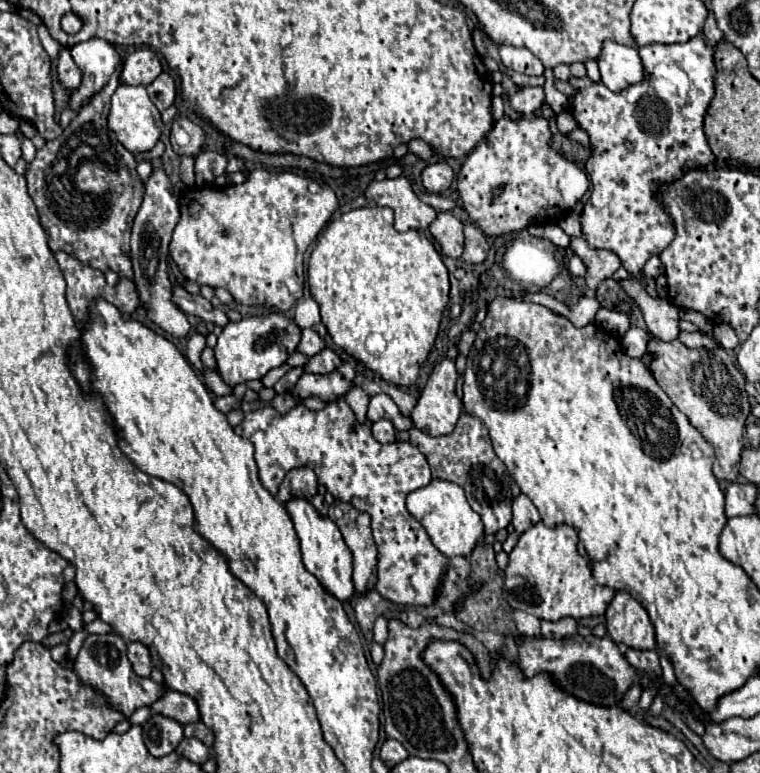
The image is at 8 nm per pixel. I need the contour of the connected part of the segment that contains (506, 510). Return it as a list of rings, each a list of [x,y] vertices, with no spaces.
[[[463,414],[451,434],[437,436],[437,438],[417,428],[411,428],[409,444],[413,444],[415,448],[419,448],[421,454],[425,454],[433,478],[455,482],[465,490],[467,502],[481,516],[487,536],[495,534],[501,528],[507,528],[507,524],[511,522],[511,504],[519,496],[519,486],[507,474],[505,464],[495,456],[491,438],[485,426],[477,418],[473,418],[471,414]]]

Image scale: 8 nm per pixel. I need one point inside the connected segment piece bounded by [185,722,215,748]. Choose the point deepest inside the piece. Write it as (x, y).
(199, 730)

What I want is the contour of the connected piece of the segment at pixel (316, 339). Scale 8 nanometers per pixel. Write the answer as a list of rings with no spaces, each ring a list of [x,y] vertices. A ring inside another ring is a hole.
[[[313,328],[301,332],[301,346],[297,346],[297,350],[299,350],[301,354],[305,354],[305,356],[315,356],[321,348],[325,348],[325,342],[323,342],[323,338],[321,338]]]

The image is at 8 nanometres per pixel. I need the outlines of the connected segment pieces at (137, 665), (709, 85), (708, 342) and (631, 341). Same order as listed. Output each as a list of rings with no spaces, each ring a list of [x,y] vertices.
[[[129,642],[127,646],[129,646],[129,660],[133,664],[133,670],[139,676],[149,676],[151,670],[153,670],[149,648],[145,644],[141,644],[141,642]]]
[[[701,32],[697,34],[697,38],[691,38],[683,44],[641,46],[639,56],[645,70],[645,78],[637,86],[625,88],[615,94],[605,84],[593,82],[589,76],[571,76],[569,84],[573,88],[573,94],[567,96],[567,106],[573,118],[577,120],[579,128],[589,134],[591,142],[591,156],[585,162],[585,170],[589,174],[593,190],[579,218],[581,236],[595,250],[607,248],[615,252],[631,276],[641,276],[643,264],[653,254],[661,254],[675,238],[673,220],[661,206],[657,190],[665,182],[675,182],[677,178],[681,178],[685,168],[701,168],[715,160],[703,132],[703,118],[715,94],[713,46],[707,44],[705,34]]]
[[[681,332],[679,334],[681,342],[685,342],[685,346],[717,346],[717,342],[709,336],[703,336],[699,332]]]
[[[635,326],[621,338],[625,354],[631,358],[641,358],[647,350],[647,342],[649,342],[649,334],[641,328],[635,328]]]

